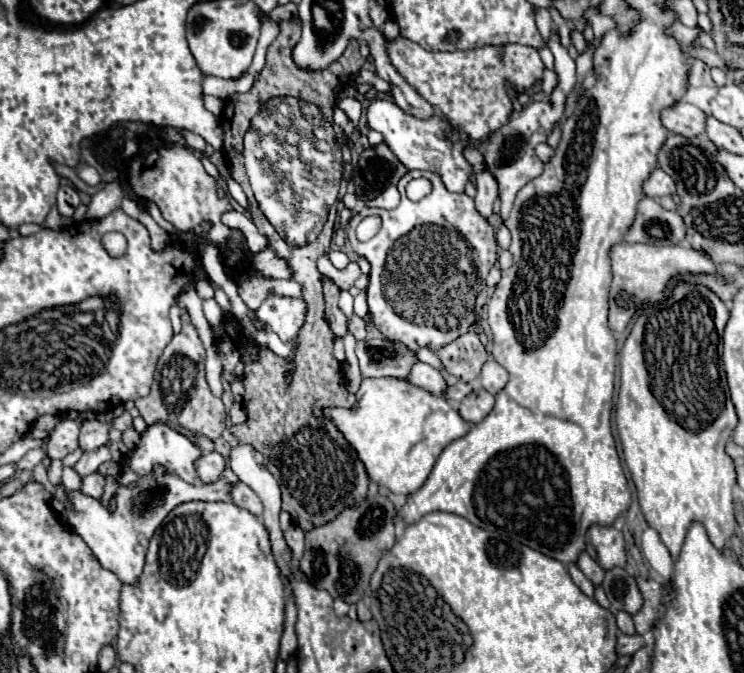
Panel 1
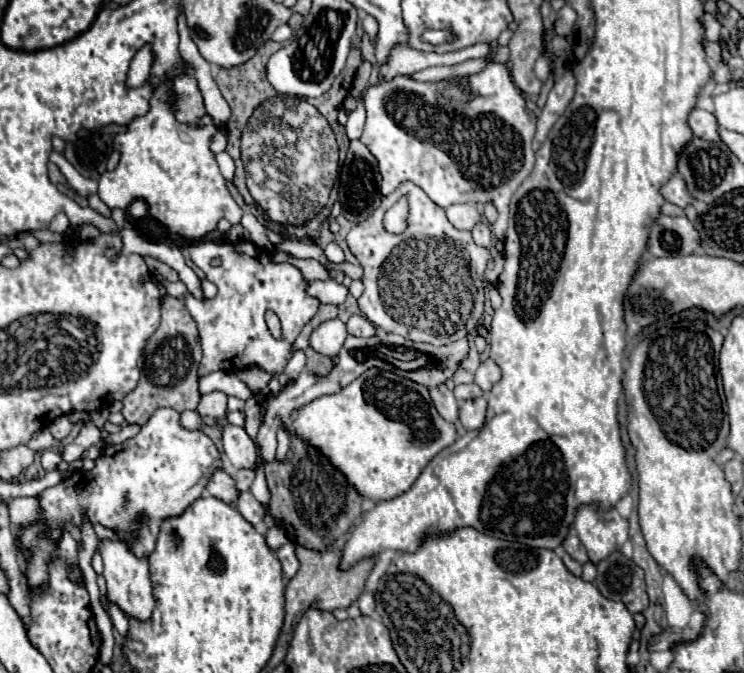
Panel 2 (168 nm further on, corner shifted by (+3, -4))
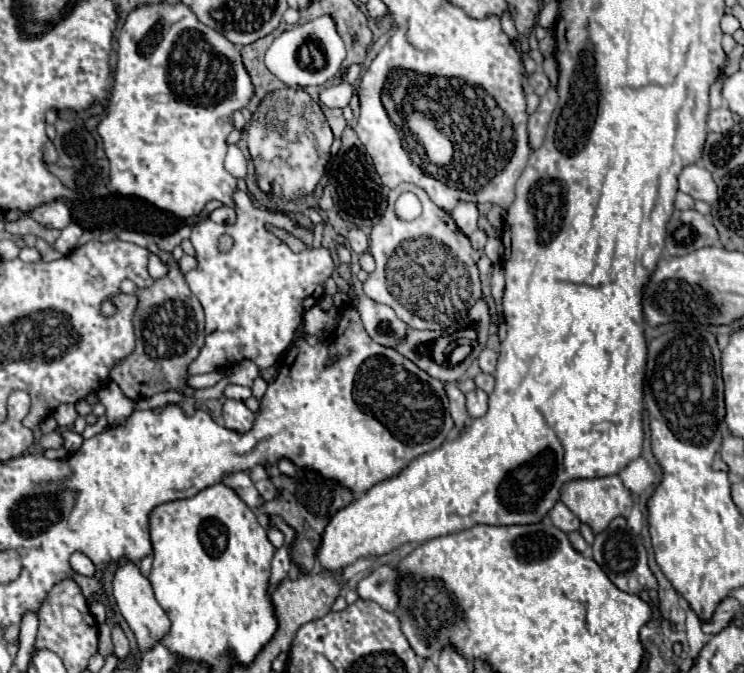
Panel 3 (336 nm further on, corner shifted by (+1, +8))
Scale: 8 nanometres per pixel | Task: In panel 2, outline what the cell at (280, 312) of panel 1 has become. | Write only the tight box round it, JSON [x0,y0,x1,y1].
[185,240,319,378]

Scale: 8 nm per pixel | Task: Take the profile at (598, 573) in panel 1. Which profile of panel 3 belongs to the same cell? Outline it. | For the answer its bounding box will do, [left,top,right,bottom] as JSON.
[549,502,581,534]

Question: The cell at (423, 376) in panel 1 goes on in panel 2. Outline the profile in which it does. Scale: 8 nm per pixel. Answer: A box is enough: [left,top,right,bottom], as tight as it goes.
[429,384,459,422]

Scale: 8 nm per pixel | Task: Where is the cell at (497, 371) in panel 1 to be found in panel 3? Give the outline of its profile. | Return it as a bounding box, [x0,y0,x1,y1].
[479,348,497,374]

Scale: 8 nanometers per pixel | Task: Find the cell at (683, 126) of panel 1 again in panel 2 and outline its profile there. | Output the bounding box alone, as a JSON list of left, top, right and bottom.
[689,108,719,142]

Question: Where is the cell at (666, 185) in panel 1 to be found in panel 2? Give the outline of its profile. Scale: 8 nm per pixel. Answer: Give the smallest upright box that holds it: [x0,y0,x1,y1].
[661,174,695,208]

